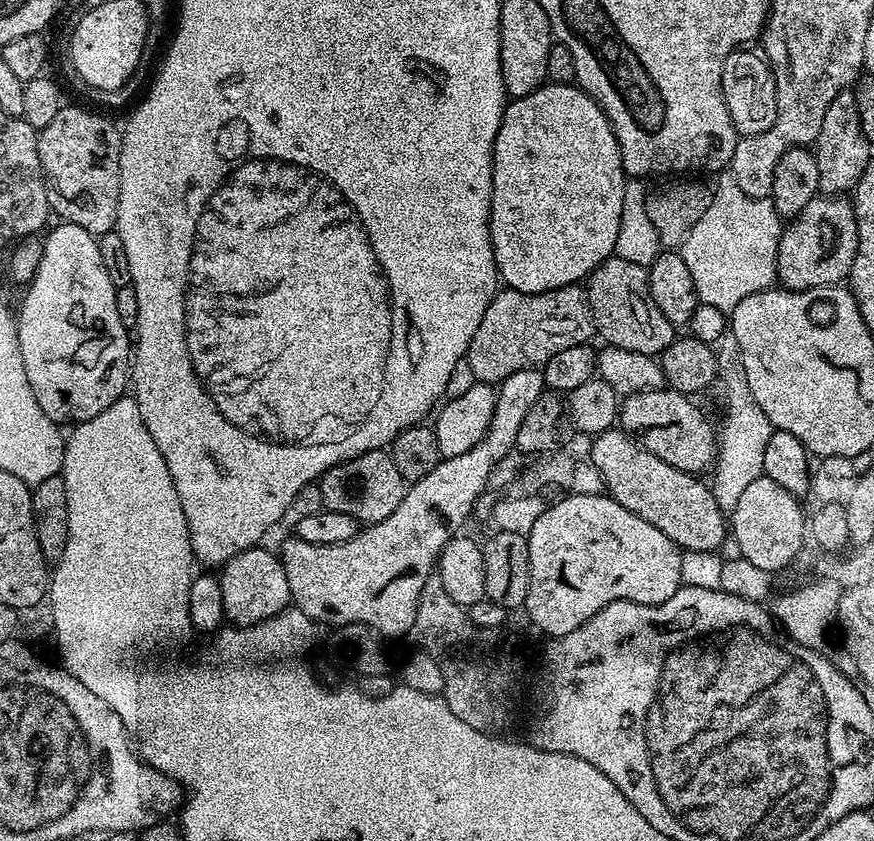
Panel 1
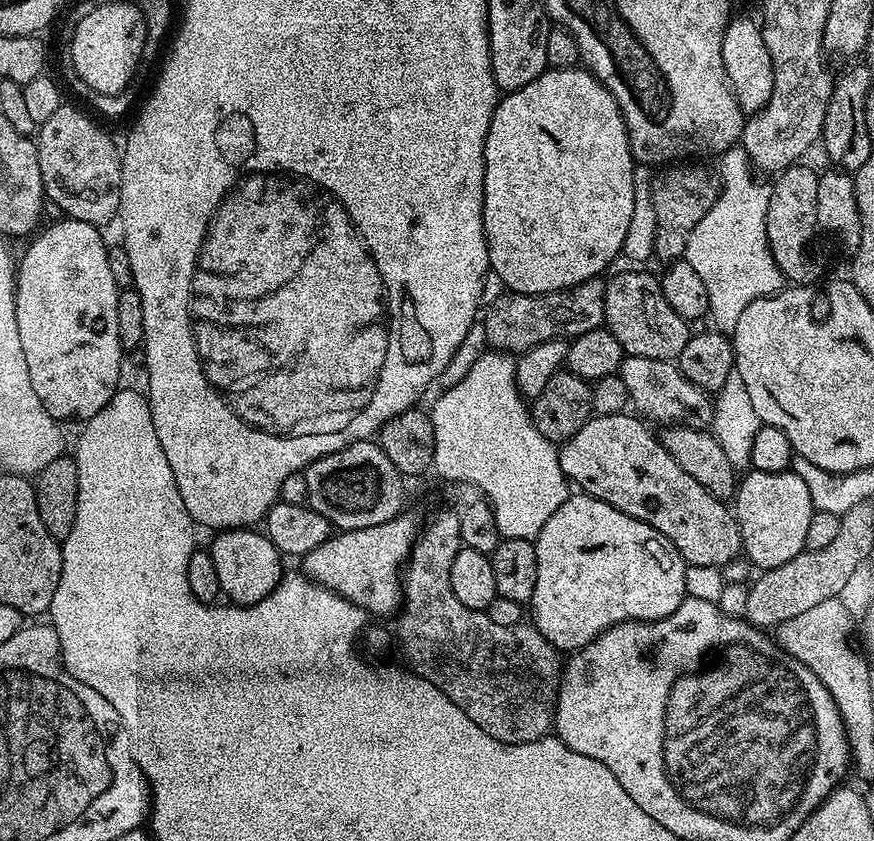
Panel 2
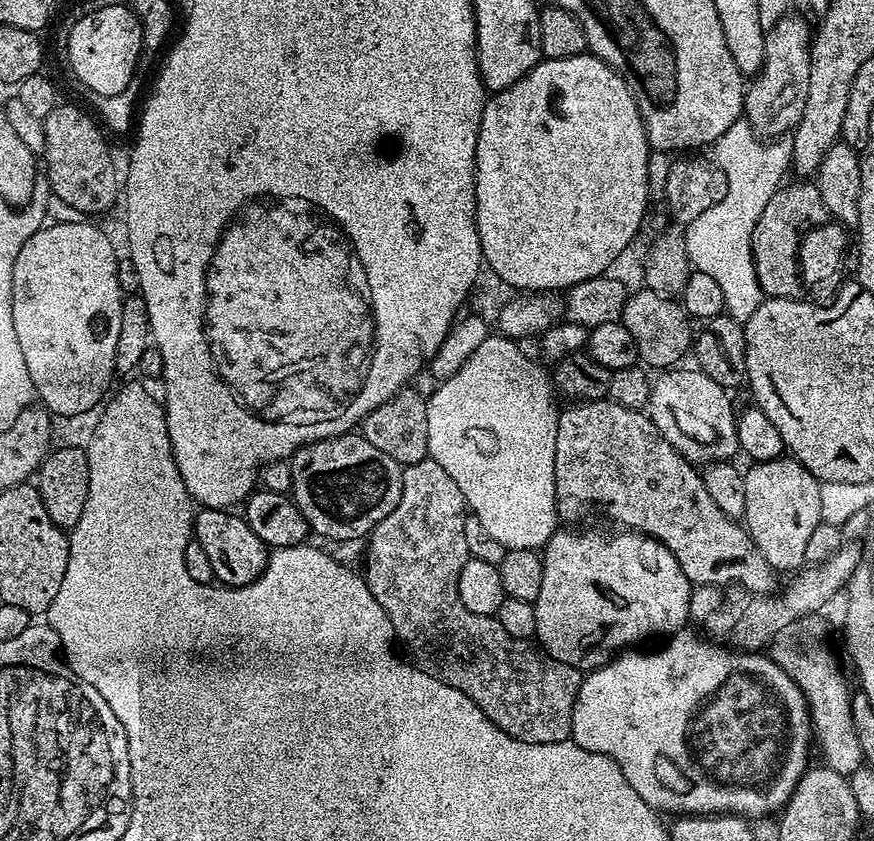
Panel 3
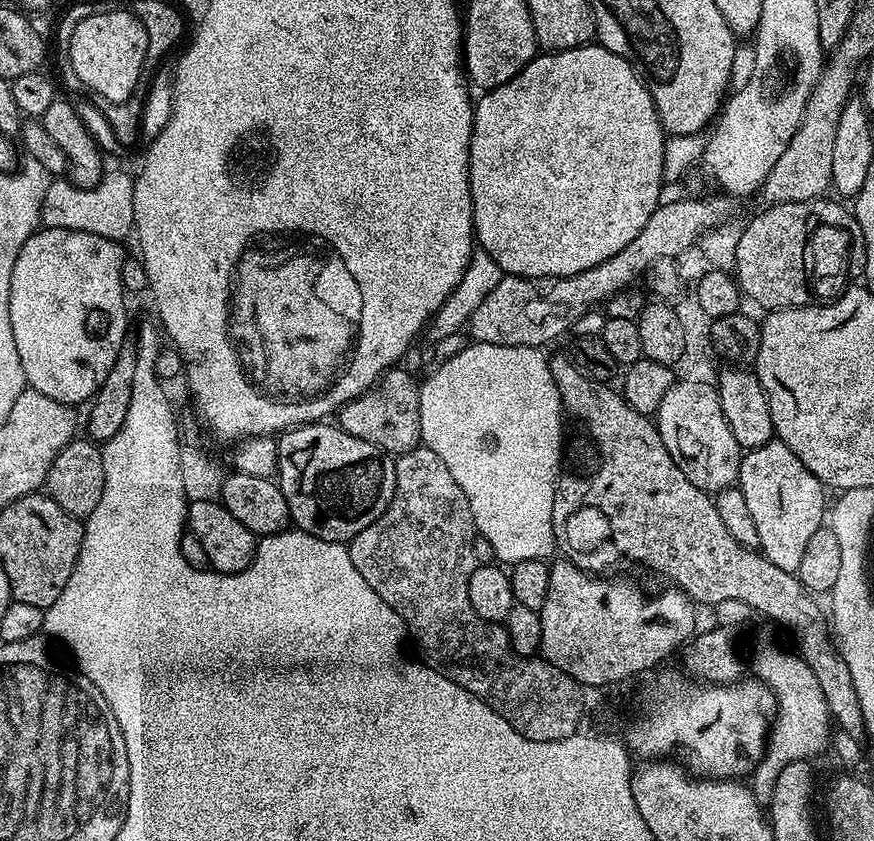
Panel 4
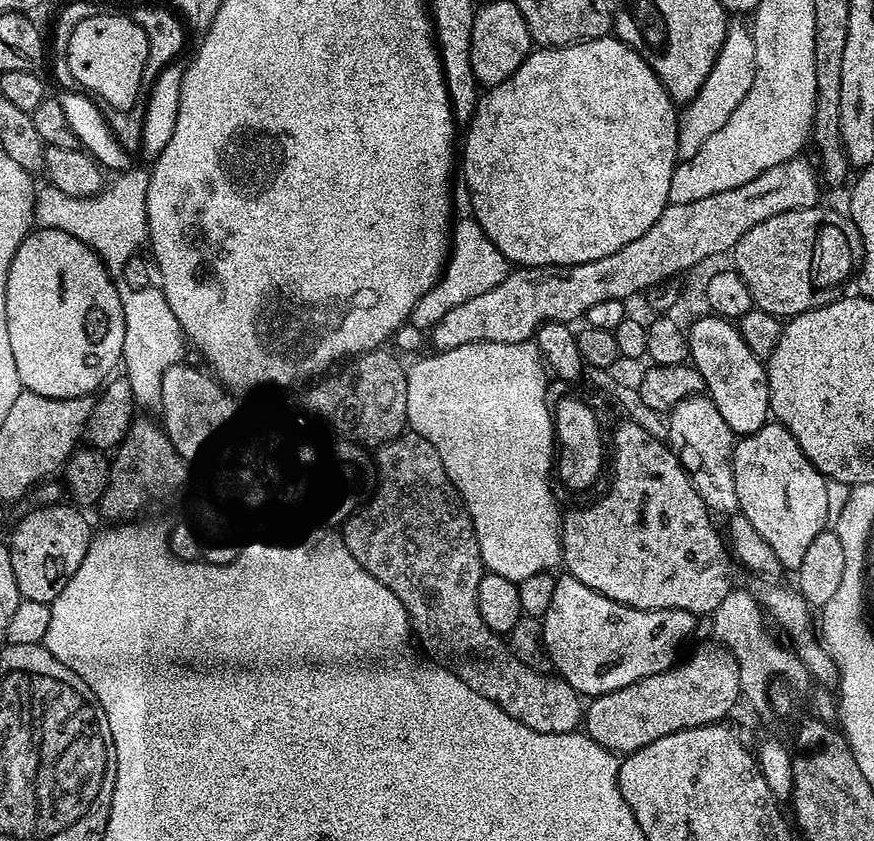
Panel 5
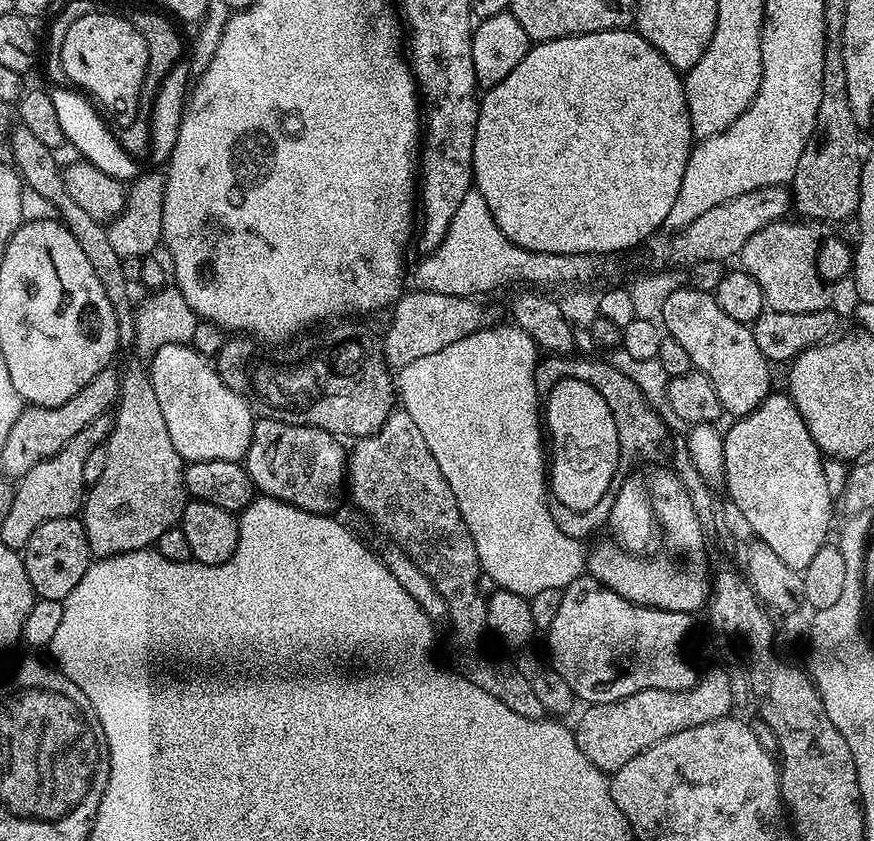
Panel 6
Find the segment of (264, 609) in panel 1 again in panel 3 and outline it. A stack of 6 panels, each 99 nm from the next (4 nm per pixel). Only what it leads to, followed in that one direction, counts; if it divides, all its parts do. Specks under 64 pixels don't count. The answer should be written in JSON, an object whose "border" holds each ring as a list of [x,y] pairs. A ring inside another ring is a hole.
{"border":[[[201,507],[194,516],[194,538],[206,550],[216,580],[230,588],[241,588],[257,580],[268,565],[269,547],[250,530],[243,515],[222,508]]]}

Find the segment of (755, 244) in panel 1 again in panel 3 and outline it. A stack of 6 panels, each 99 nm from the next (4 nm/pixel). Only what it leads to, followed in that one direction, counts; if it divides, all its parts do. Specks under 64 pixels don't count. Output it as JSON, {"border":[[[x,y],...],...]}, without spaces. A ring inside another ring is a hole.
{"border":[[[743,118],[736,120],[714,145],[714,151],[716,151],[714,161],[722,168],[729,182],[726,198],[718,202],[716,206],[703,211],[685,230],[685,250],[691,267],[695,271],[714,278],[714,282],[718,282],[724,299],[724,312],[741,322],[748,320],[750,314],[754,314],[754,310],[758,310],[758,306],[766,298],[762,286],[758,286],[758,278],[754,270],[752,235],[754,226],[758,226],[758,218],[762,218],[762,210],[766,210],[766,202],[774,198],[776,191],[782,187],[782,181],[785,179],[783,176],[790,172],[792,145],[788,142],[776,143],[780,142],[765,142],[761,139],[758,133],[749,126],[747,120]]]}

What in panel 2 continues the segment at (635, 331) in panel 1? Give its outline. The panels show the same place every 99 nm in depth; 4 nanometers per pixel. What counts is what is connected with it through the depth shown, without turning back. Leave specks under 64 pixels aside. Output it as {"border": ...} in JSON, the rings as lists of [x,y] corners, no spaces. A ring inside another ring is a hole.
{"border":[[[620,272],[605,283],[604,324],[618,338],[625,353],[638,358],[675,361],[690,335],[689,321],[682,319],[666,302],[659,279],[648,272]]]}

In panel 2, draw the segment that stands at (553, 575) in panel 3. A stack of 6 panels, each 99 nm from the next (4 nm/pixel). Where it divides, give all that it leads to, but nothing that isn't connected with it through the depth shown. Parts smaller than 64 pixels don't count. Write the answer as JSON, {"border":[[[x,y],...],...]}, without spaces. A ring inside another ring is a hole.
{"border":[[[572,494],[565,498],[558,506],[558,510],[554,510],[554,514],[550,514],[550,518],[546,518],[546,526],[542,526],[542,530],[534,538],[534,543],[538,554],[538,582],[534,582],[534,594],[530,601],[530,620],[536,631],[542,634],[542,638],[546,638],[546,642],[550,642],[552,647],[561,653],[571,654],[586,647],[595,636],[600,635],[607,628],[613,628],[615,624],[621,624],[627,620],[661,620],[666,618],[670,614],[674,614],[674,610],[678,610],[678,606],[686,599],[684,591],[686,565],[675,546],[661,532],[654,530],[646,522],[642,522],[593,496]]]}

